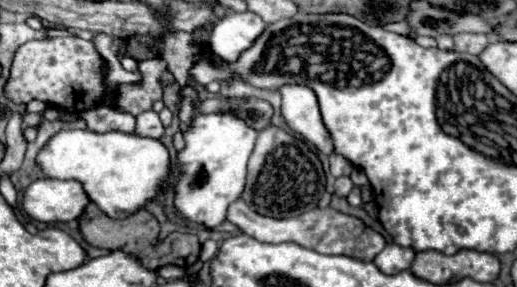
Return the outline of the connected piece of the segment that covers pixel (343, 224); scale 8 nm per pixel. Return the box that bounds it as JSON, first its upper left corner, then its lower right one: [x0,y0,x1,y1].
[227,200,385,262]

